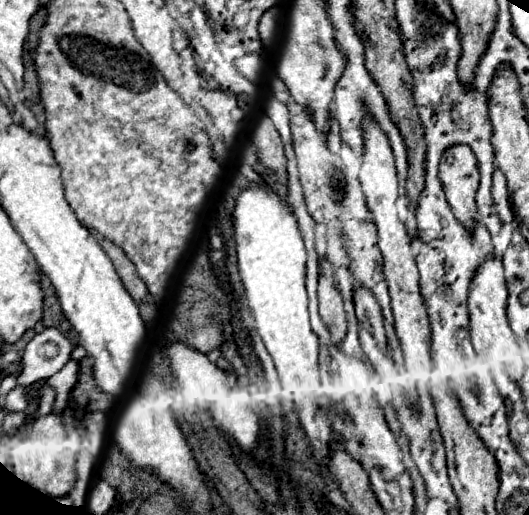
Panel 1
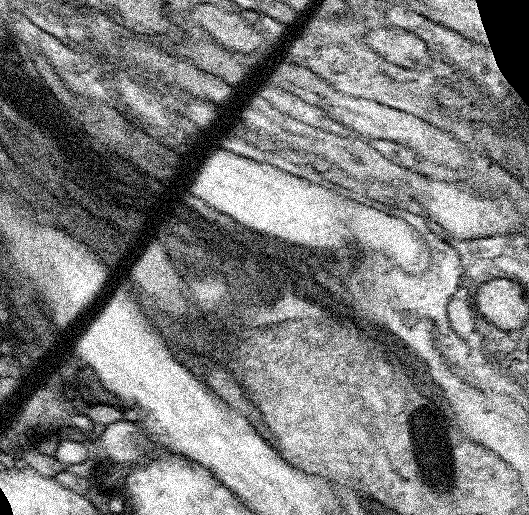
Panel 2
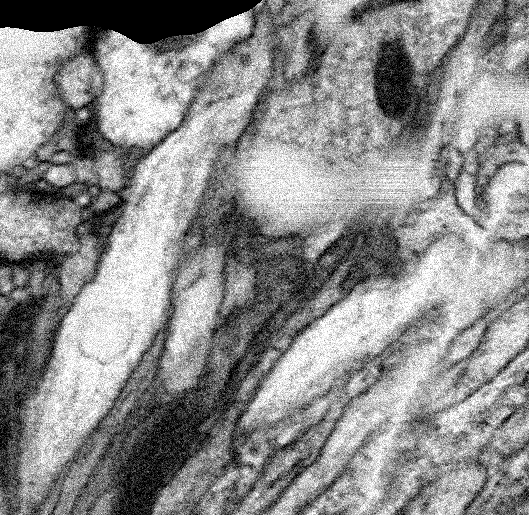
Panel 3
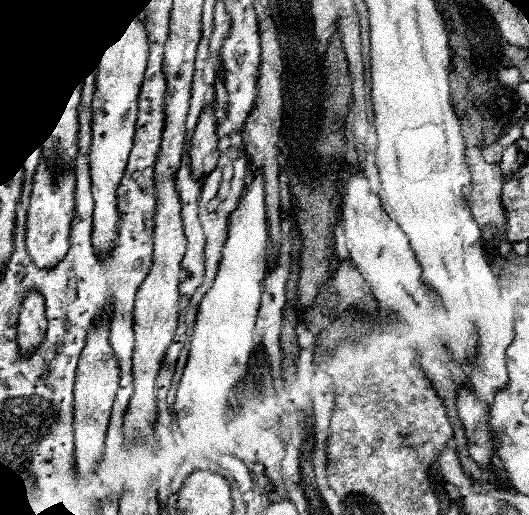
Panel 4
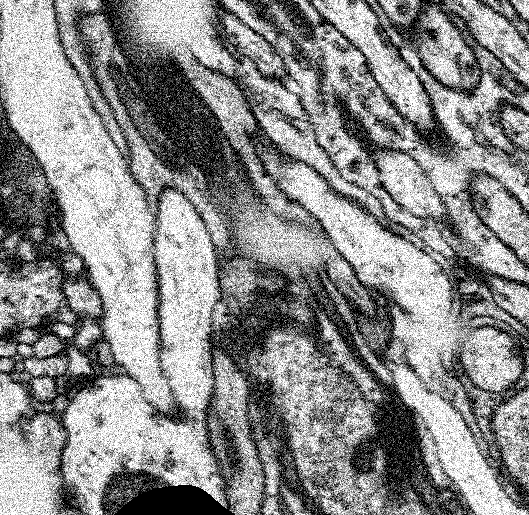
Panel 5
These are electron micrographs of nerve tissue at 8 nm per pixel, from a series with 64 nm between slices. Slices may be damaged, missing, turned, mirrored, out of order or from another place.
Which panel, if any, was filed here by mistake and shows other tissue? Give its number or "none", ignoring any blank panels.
none

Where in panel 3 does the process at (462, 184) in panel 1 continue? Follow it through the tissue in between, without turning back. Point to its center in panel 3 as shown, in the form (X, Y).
(512, 436)

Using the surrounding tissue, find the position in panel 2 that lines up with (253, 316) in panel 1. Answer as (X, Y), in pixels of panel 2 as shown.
(197, 197)

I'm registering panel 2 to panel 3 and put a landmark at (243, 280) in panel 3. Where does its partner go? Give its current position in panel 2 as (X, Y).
(219, 301)

